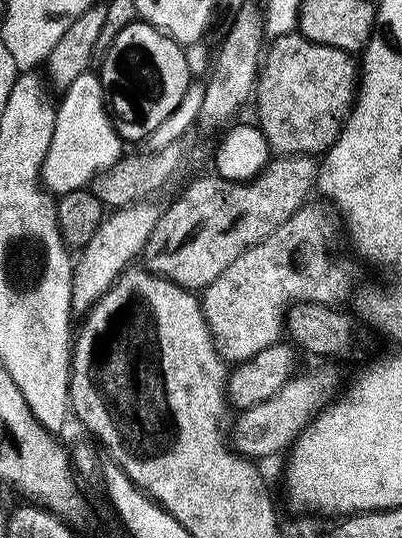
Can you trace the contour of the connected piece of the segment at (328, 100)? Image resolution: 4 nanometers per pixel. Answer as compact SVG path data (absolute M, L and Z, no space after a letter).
M299 32L293 34L281 34L277 39L268 43L264 51L261 68L257 75L257 85L255 87L255 102L257 98L257 118L256 125L260 126L263 136L267 140L270 151L277 156L321 156L329 147L335 144L335 140L341 134L341 128L345 124L346 118L349 117L349 111L352 110L355 101L355 95L359 87L359 62L354 55L348 54L345 50L331 48L327 44L315 44L307 40Z

